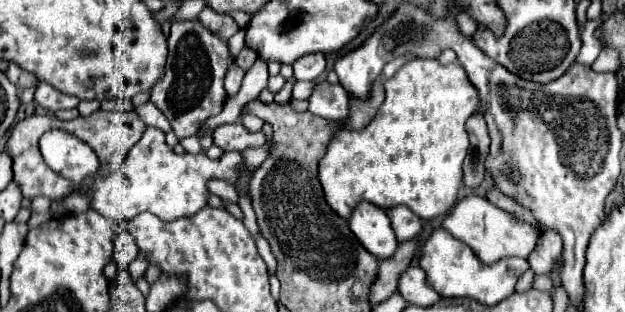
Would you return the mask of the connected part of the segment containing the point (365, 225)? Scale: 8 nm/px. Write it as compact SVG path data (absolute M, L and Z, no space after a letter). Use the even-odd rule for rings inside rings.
M360 203L360 207L356 207L350 219L350 231L364 245L364 249L378 259L390 259L398 247L386 211L372 207L372 203Z

